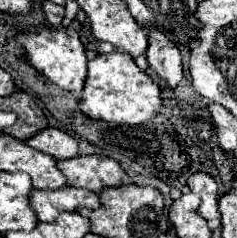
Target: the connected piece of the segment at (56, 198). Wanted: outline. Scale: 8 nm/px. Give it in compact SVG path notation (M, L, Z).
M66 186L60 190L32 190L30 202L40 222L54 222L62 212L76 212L80 206L98 208L100 196L90 190Z

